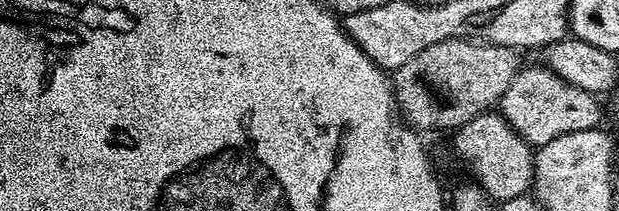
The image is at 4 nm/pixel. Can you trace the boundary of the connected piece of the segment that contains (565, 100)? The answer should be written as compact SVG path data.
M538 66L532 67L527 72L526 86L515 84L502 98L500 103L502 121L507 122L534 148L548 144L556 140L556 136L564 136L568 132L595 129L602 118L602 110L598 107L599 99L586 90L568 84L563 78L558 78L549 68Z

